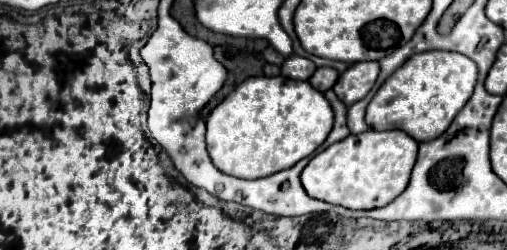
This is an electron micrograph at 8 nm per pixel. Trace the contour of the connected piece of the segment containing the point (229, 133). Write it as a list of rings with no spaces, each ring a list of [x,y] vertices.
[[[253,76],[241,82],[207,118],[207,152],[215,168],[237,178],[263,178],[313,154],[333,128],[327,98],[309,82]]]

